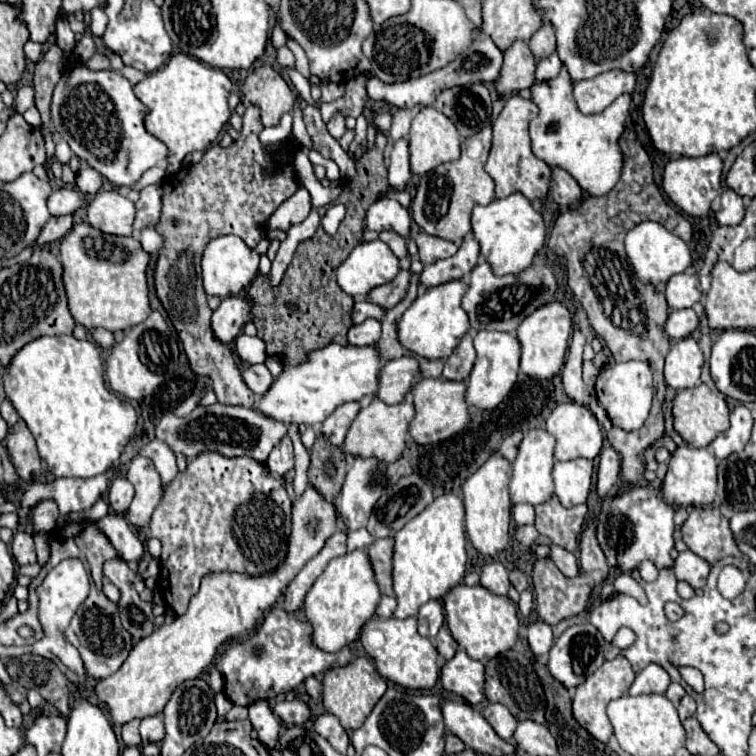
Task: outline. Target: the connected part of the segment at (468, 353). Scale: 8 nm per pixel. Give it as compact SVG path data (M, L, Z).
M465 334L461 338L461 342L457 344L457 348L453 350L453 354L445 360L443 378L447 378L447 380L467 380L469 372L473 368L473 362L475 362L473 340L469 338L469 334Z

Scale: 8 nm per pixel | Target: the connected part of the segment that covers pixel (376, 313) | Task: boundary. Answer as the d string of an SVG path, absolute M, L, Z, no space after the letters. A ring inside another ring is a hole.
M357 298L357 300L355 300L355 306L353 306L353 316L351 316L351 320L353 320L353 324L361 324L361 322L365 322L367 318L377 318L377 320L379 320L383 314L385 314L383 308L375 306L375 304L371 304L371 302L363 300L363 298Z

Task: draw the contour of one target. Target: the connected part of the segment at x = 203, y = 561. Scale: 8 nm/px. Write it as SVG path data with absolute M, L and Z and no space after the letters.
M205 452L193 458L183 472L177 472L149 524L141 528L145 538L161 540L163 554L159 582L169 596L169 608L181 616L187 610L189 598L197 592L201 578L209 572L241 572L247 576L261 576L277 570L283 564L289 546L291 504L293 502L287 496L283 484L279 484L273 476L265 476L261 462L253 458L229 460L217 452Z

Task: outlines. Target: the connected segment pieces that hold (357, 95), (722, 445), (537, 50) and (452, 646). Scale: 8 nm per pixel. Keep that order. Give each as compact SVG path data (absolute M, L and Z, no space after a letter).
M365 74L355 76L353 80L345 82L345 96L341 96L339 100L333 100L333 102L323 102L321 104L321 116L323 116L325 124L331 120L331 116L335 112L341 112L343 116L359 118L363 114L363 108L365 108L367 100L369 100L365 84L367 84Z
M743 404L735 406L735 410L731 412L731 428L721 432L711 442L711 450L715 452L717 460L723 460L733 452L741 452L741 448L745 448L745 444L749 442L751 428L753 428L751 412Z
M543 24L529 40L529 48L533 52L533 58L539 62L545 56L551 56L555 52L555 32L549 24Z
M443 626L439 630L439 634L433 638L433 646L437 648L437 652L445 658L445 660L451 660L457 652L457 642L451 638L451 632L447 626Z

